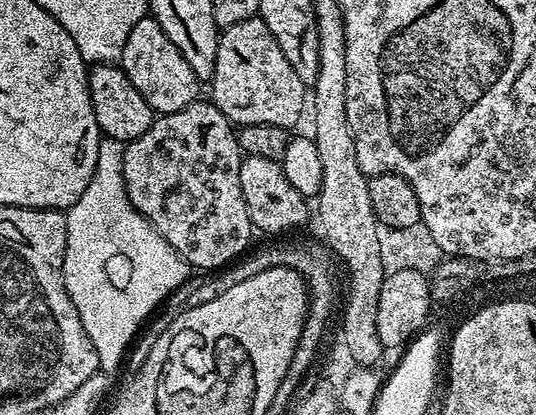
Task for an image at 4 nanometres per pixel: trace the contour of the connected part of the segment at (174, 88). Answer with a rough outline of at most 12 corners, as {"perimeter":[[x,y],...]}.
{"perimeter":[[155,18],[132,25],[122,72],[158,115],[200,80]]}

